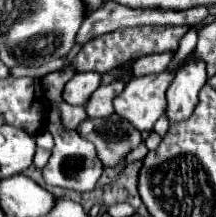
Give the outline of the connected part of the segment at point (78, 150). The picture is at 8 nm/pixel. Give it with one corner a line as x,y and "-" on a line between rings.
57,107
51,109
49,113
49,121
47,121
47,129
55,139
55,147
51,151
51,159
43,169
43,179
47,185
55,185
55,187
63,187
63,189
71,189
77,193
87,193
95,189
97,179
101,177
103,165
97,159
97,151
93,147
93,143
87,143
75,129
67,129
61,123
61,113

